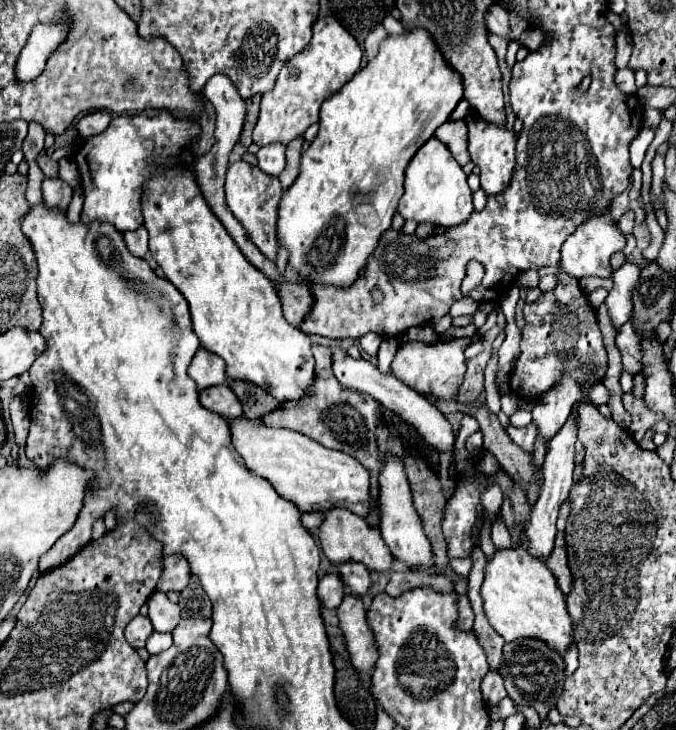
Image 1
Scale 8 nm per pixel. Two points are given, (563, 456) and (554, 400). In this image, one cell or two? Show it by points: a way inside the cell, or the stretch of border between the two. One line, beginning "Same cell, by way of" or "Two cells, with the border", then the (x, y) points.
Two cells, with the border (540, 470), (545, 460), (549, 439), (552, 439), (557, 434), (557, 431), (567, 422), (572, 406), (576, 403)

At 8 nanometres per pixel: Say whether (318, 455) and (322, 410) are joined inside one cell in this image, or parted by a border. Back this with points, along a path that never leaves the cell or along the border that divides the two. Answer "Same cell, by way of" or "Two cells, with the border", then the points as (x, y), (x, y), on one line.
Two cells, with the border (281, 428), (292, 429), (294, 432), (305, 434), (312, 438), (312, 440), (319, 442), (322, 446), (349, 454), (358, 461)

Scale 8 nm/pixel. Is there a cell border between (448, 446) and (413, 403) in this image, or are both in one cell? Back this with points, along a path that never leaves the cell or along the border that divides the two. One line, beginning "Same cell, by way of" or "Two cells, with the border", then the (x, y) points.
Same cell, by way of (431, 425)

